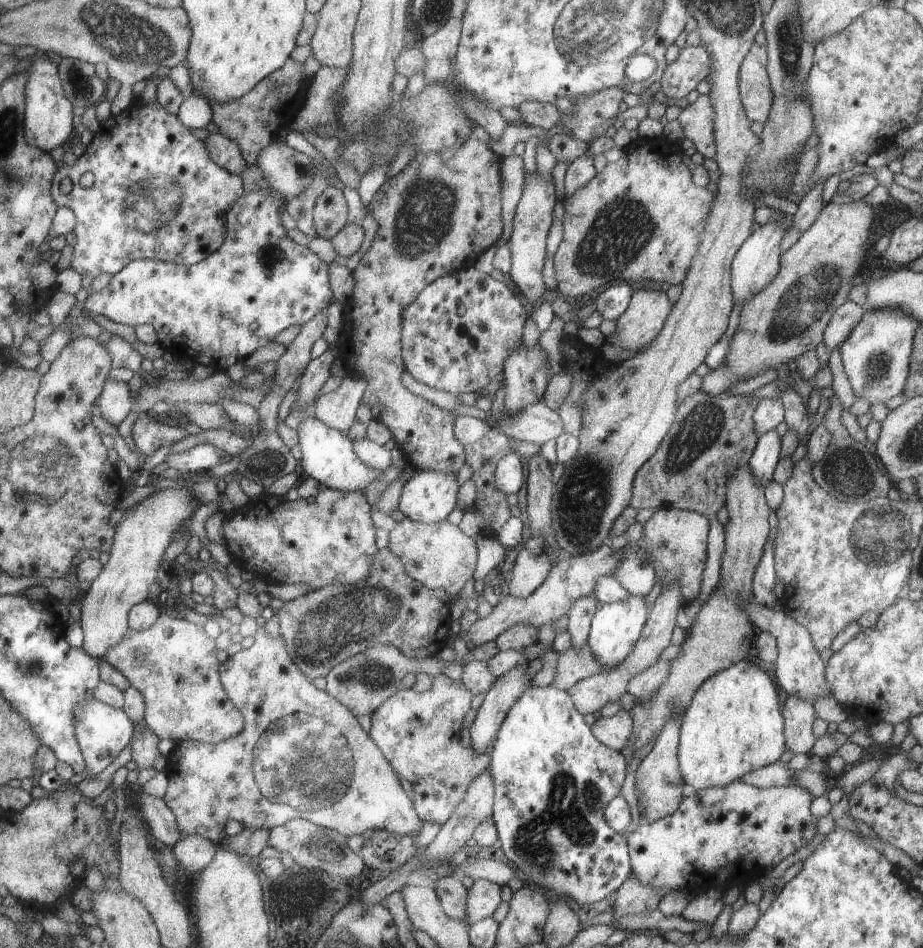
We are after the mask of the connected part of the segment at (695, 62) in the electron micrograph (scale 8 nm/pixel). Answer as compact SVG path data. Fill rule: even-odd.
M686 45L680 49L678 58L666 65L659 81L667 98L678 100L688 96L710 73L710 58L706 56L704 46Z

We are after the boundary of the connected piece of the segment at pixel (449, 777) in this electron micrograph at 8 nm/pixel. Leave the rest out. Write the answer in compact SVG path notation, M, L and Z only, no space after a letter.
M438 675L435 676L431 687L428 691L424 691L418 693L414 691L414 689L402 688L402 690L396 692L385 700L378 709L376 709L371 714L371 730L370 736L373 736L373 739L376 741L378 748L381 748L381 751L384 753L386 760L389 760L390 766L394 768L396 772L398 772L398 776L404 778L404 780L408 780L410 784L413 786L414 792L414 804L416 806L416 812L418 816L423 821L428 822L437 822L439 825L443 825L453 814L454 810L457 808L457 804L461 802L462 799L465 798L468 788L470 788L473 780L481 774L482 771L485 771L489 768L489 764L491 761L491 756L488 753L479 753L476 752L472 747L462 746L460 744L460 728L462 728L462 722L464 722L464 716L466 716L466 712L472 708L470 706L470 702L472 702L472 691L462 682L462 680L452 680L450 677L446 675Z

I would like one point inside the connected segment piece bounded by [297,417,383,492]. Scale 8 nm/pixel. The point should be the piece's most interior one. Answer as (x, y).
(328, 456)

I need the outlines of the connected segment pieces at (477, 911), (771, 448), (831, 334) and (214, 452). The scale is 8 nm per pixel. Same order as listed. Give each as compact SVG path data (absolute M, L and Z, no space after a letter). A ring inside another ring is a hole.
M476 879L468 891L466 899L466 924L473 925L485 918L492 917L496 908L502 901L499 884Z
M776 430L766 431L757 441L748 466L764 488L773 480L773 472L780 458L781 439Z
M847 300L833 312L832 320L830 320L824 332L828 352L834 350L836 346L840 348L841 344L852 334L866 310L866 306Z
M204 443L176 454L176 456L168 455L165 462L170 468L177 468L179 471L199 473L211 471L212 466L223 463L223 455L225 454L228 452L223 452L216 445Z

